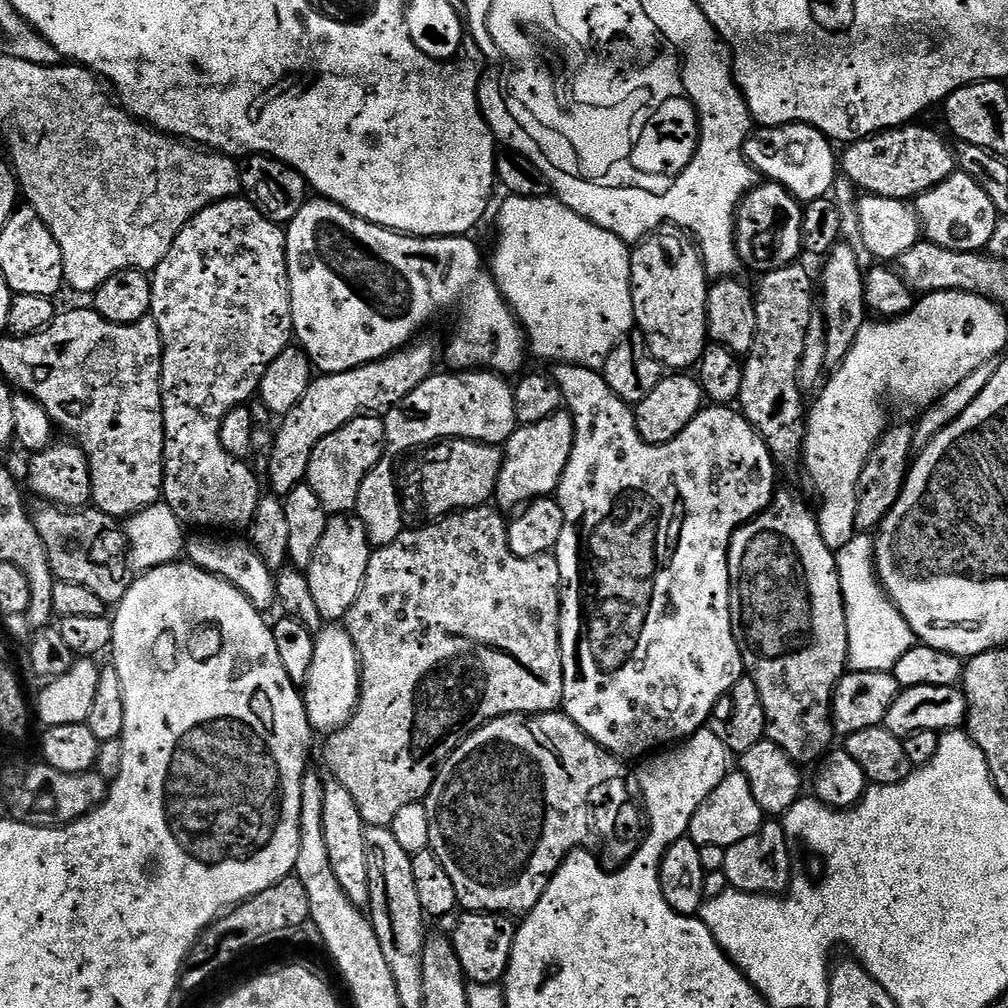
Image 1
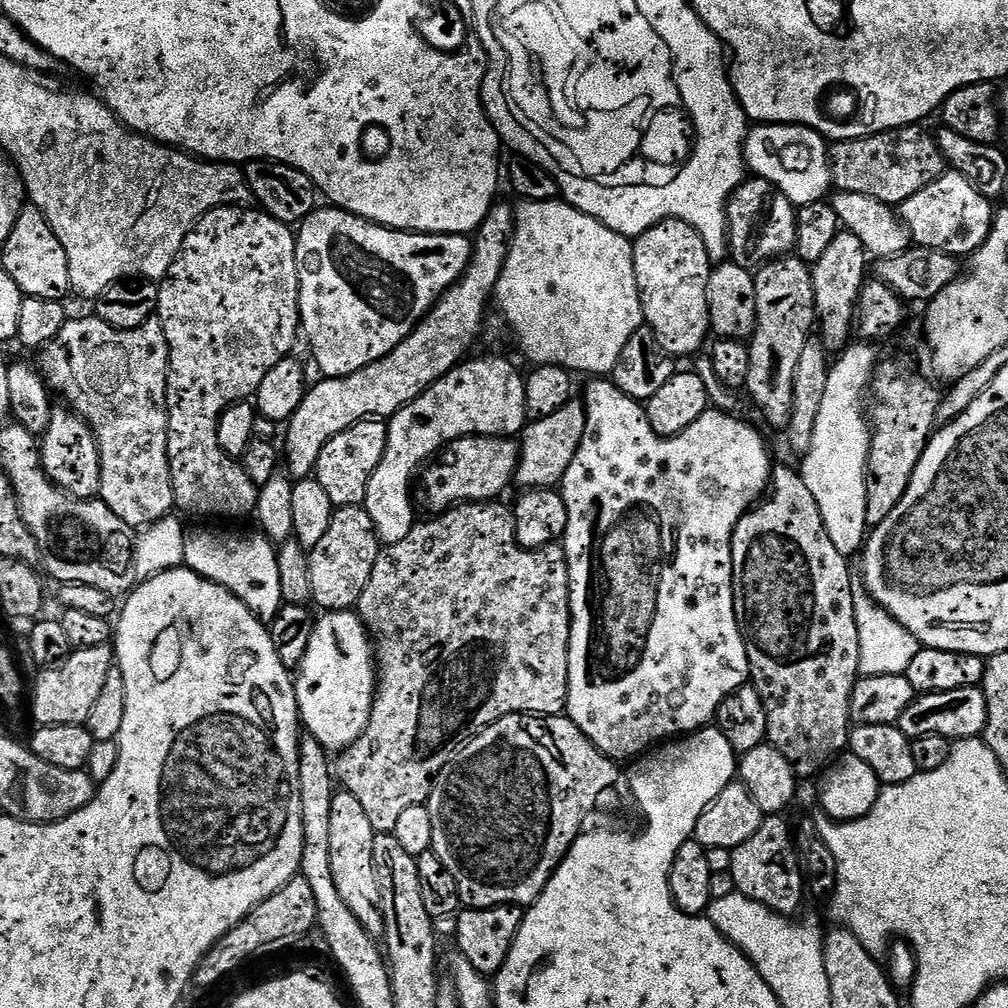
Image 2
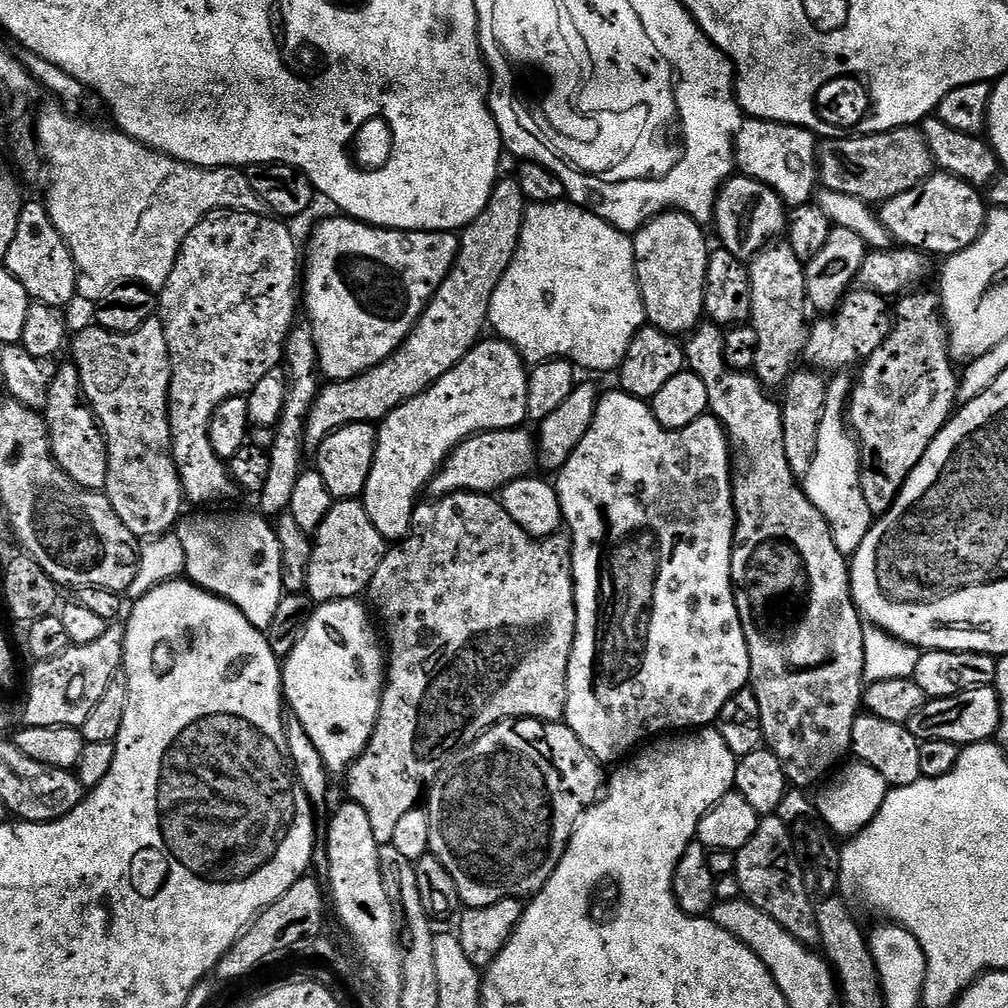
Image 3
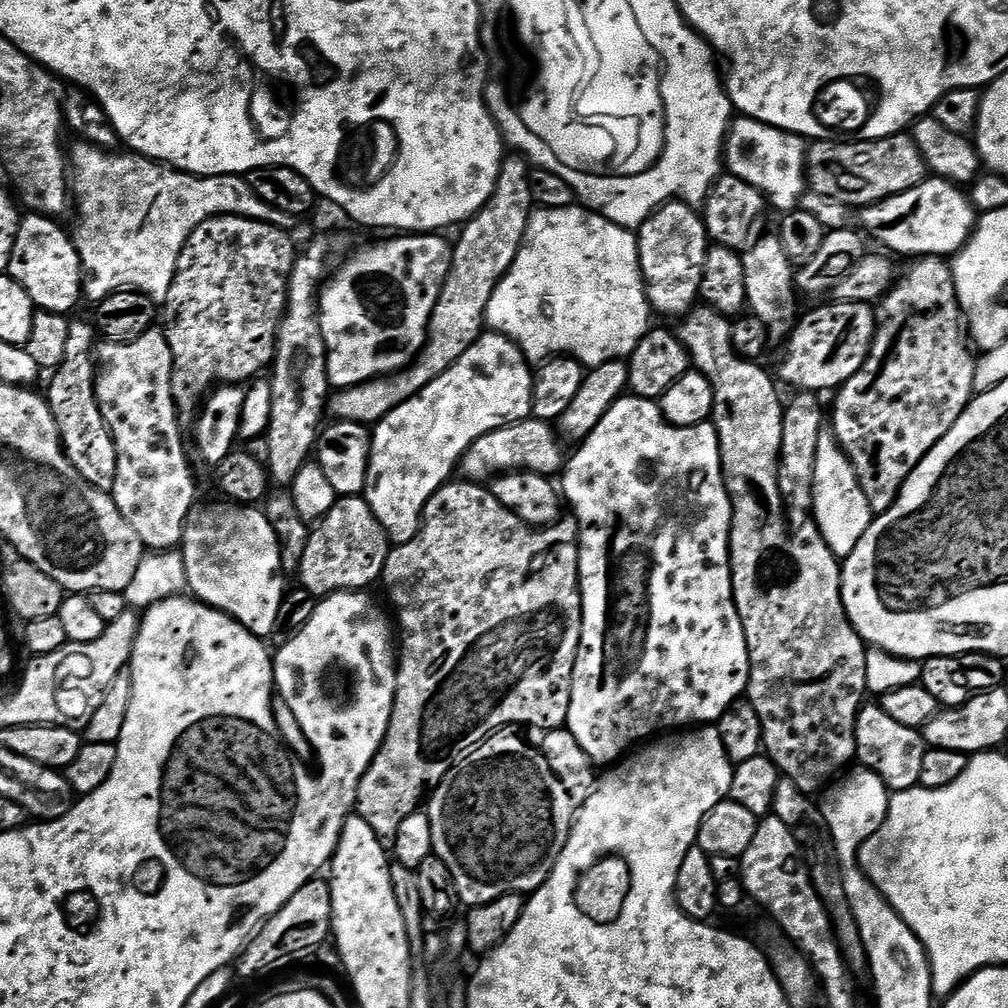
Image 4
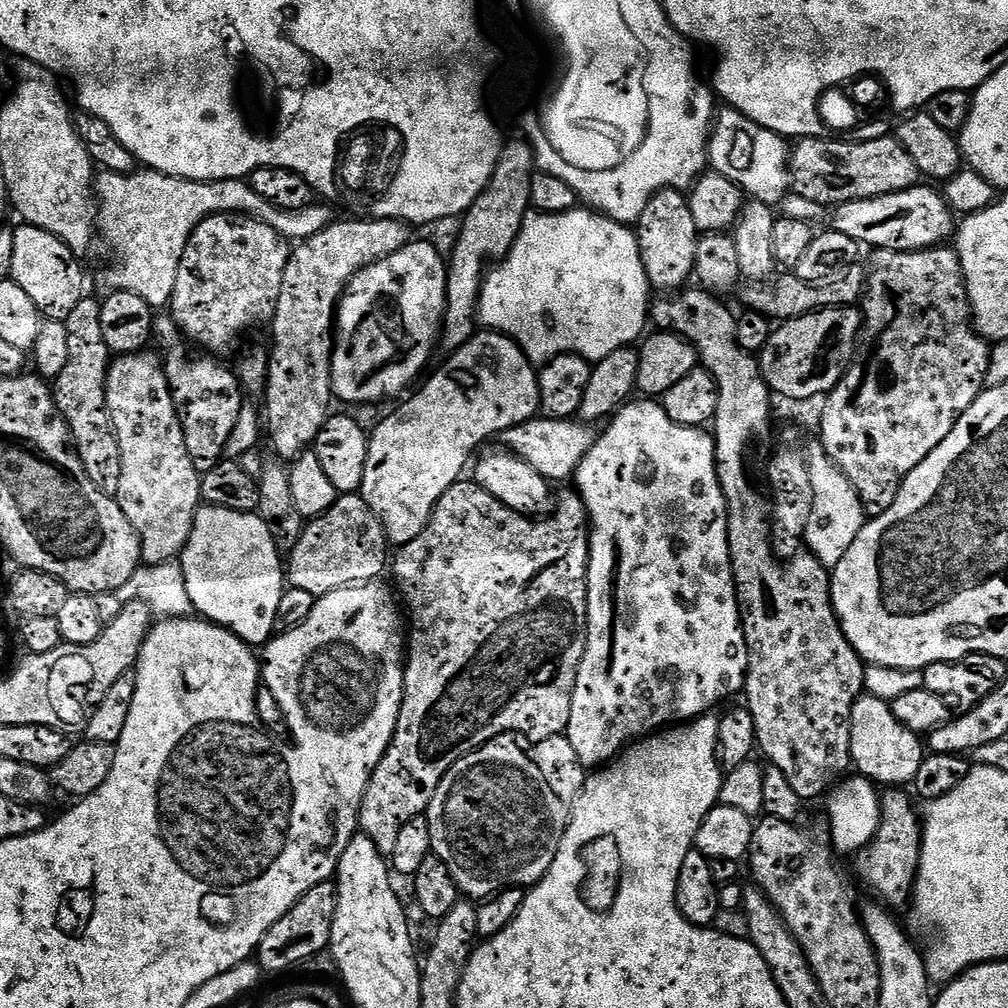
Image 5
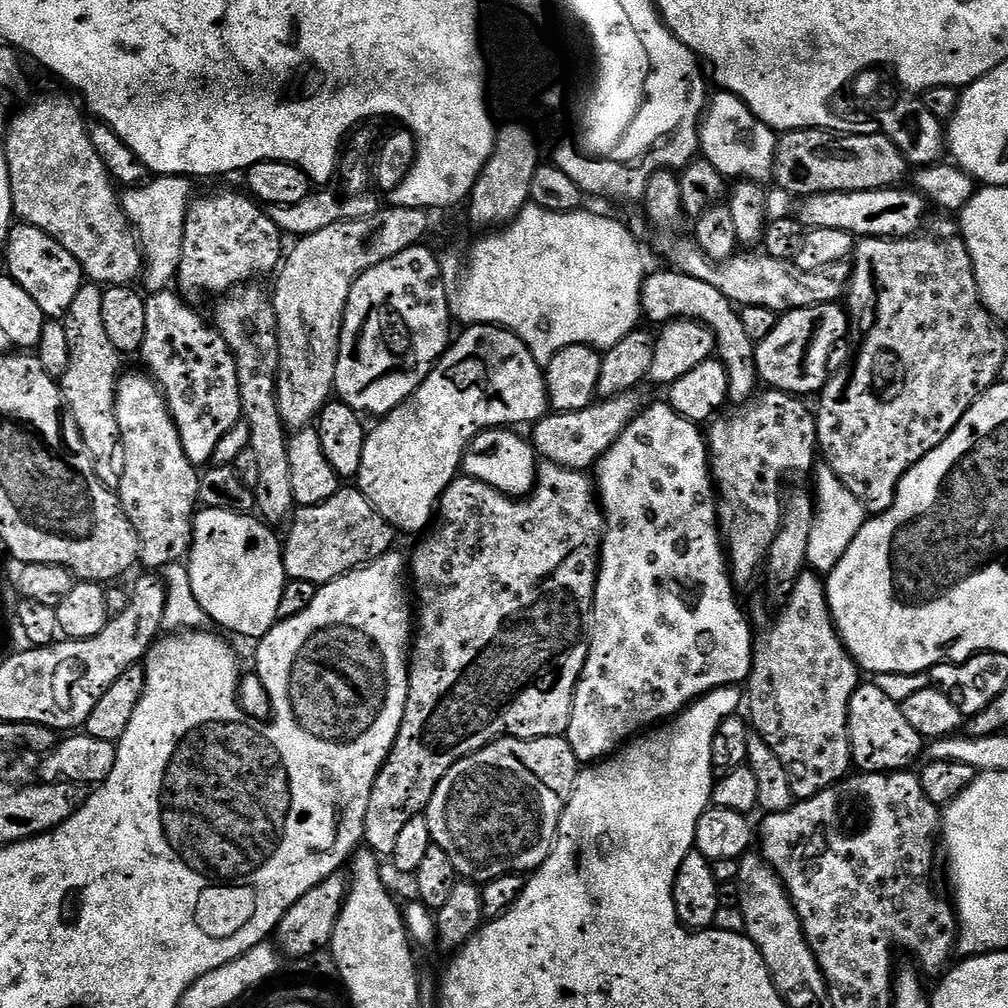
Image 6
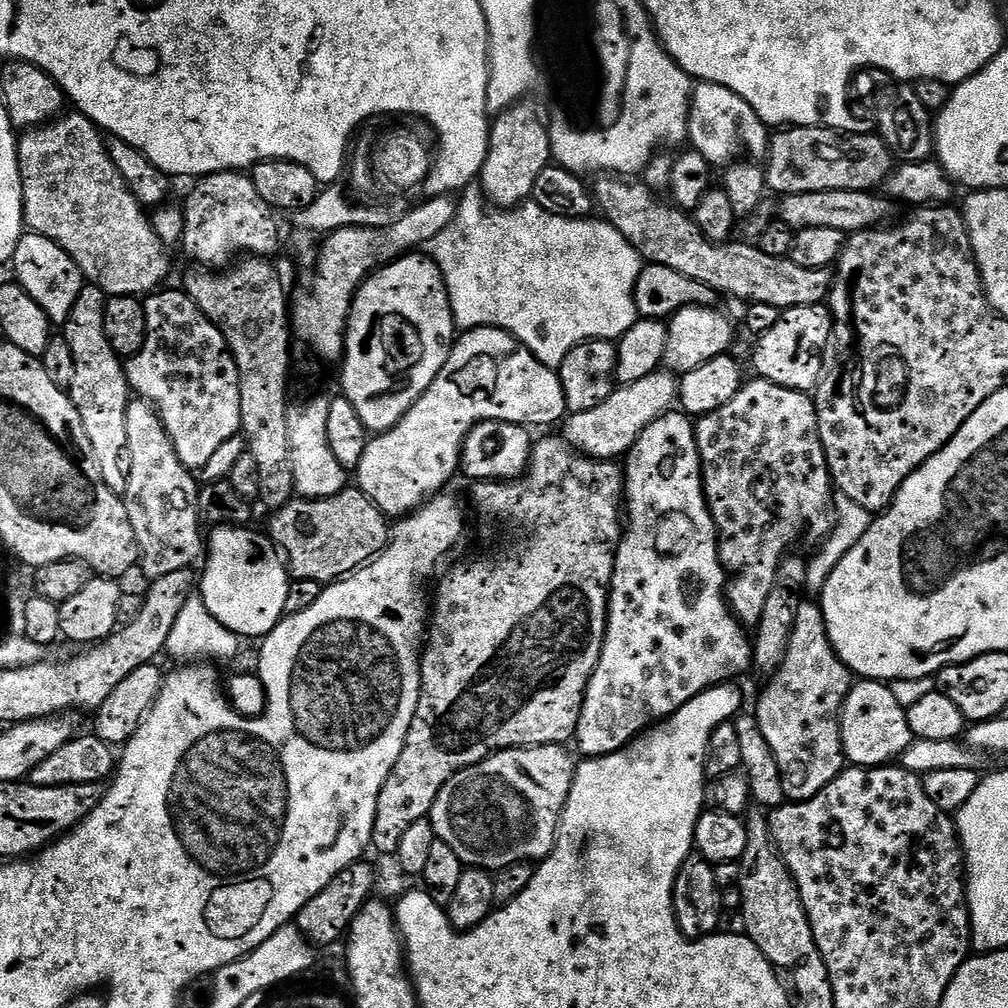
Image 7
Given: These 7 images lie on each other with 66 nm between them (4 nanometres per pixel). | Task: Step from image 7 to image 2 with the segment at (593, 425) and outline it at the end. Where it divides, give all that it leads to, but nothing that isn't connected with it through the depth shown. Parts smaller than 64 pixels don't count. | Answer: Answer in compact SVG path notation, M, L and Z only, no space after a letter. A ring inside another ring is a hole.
M464 436L444 445L438 455L419 473L414 484L414 508L417 513L428 512L429 517L447 512L458 504L482 504L496 502L508 487L513 487L516 467L520 461L520 445L515 439L506 436Z

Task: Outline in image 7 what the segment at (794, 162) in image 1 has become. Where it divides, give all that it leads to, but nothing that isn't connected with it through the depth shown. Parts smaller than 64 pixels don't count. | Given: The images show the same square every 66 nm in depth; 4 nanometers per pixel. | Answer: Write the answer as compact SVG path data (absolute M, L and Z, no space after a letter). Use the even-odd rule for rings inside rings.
M707 82L697 83L693 87L692 104L688 107L688 140L694 151L702 154L709 165L728 166L744 157L767 157L769 139L769 125L764 124L750 105L738 98L738 94L726 90L726 86Z

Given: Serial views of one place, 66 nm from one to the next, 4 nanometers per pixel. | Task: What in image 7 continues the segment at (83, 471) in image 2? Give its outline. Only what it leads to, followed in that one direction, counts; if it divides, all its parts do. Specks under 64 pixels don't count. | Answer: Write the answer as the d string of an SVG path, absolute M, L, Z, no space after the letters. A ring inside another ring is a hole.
M88 284L78 294L74 310L70 310L68 323L63 325L62 335L74 350L74 382L70 395L78 414L82 414L82 426L86 426L86 438L94 446L98 466L106 486L117 494L123 494L128 485L128 443L126 442L126 410L130 399L128 374L121 357L108 341L104 325L106 294L97 284Z

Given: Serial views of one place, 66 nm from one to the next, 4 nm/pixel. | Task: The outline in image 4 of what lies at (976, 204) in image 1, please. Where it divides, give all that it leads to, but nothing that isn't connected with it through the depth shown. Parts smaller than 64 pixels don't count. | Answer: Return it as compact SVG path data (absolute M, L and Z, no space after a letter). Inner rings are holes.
M926 178L902 194L894 194L876 204L863 205L859 212L859 227L869 237L872 235L881 244L877 244L881 249L907 258L955 256L968 243L978 219L976 207L965 189L939 178Z

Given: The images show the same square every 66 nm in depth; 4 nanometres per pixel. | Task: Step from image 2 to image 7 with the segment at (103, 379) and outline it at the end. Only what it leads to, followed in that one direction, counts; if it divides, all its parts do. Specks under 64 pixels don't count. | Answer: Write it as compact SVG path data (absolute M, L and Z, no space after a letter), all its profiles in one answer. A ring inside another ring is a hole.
M129 399L126 442L130 470L122 499L136 543L140 546L139 571L144 571L147 579L154 581L183 568L191 569L192 563L202 556L202 519L197 512L198 480L190 469L182 466L170 442L170 434L166 434L160 415L147 399Z

